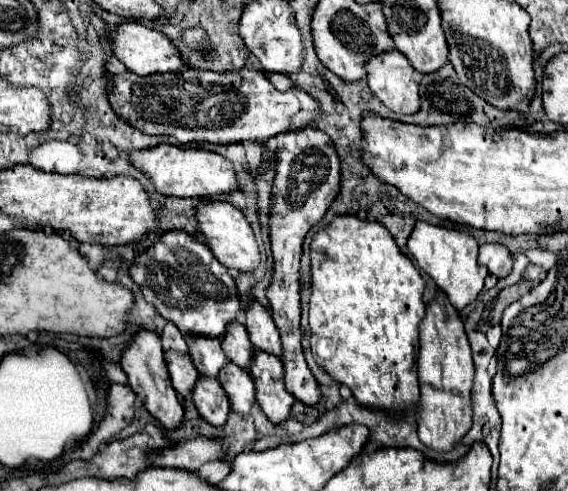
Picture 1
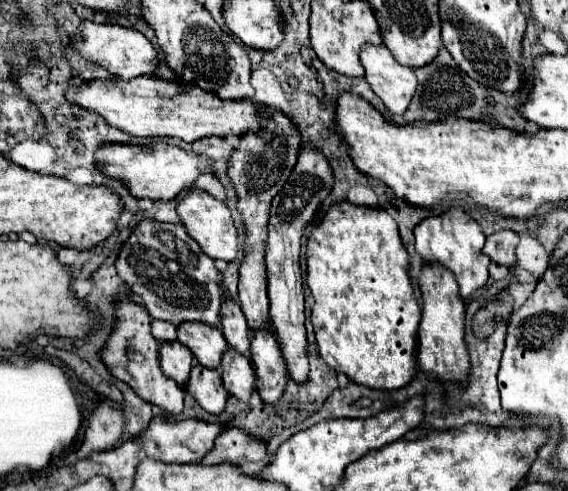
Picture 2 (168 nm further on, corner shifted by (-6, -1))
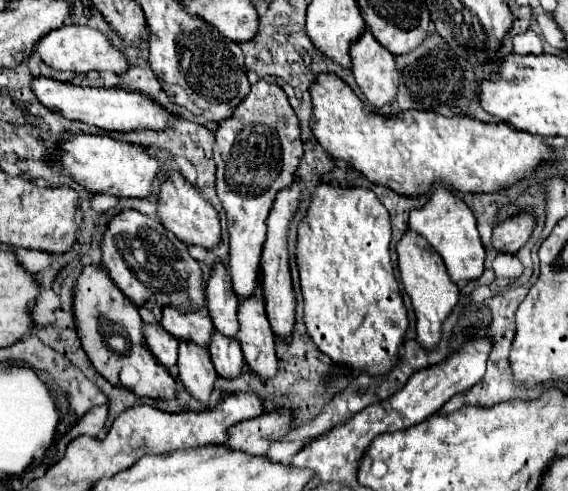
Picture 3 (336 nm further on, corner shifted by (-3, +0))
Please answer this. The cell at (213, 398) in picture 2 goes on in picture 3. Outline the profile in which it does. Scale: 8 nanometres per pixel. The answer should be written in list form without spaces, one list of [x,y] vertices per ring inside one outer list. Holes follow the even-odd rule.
[[[180,342],[178,352],[178,368],[180,378],[186,386],[186,390],[202,404],[208,402],[214,382],[216,382],[216,370],[208,358],[206,350],[196,350],[196,346],[188,346],[188,342]]]

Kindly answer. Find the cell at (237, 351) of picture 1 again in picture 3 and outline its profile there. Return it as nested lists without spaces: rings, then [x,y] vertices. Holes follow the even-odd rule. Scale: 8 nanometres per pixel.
[[[222,264],[214,266],[206,284],[206,304],[216,330],[228,338],[234,338],[238,332],[238,298],[232,290],[230,274]]]

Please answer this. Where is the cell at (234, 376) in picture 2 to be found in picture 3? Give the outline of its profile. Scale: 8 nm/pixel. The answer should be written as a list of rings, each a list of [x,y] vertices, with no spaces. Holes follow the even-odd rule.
[[[214,332],[212,342],[210,342],[210,358],[212,358],[212,364],[218,372],[218,376],[222,376],[226,380],[234,380],[242,374],[244,358],[242,358],[242,350],[234,338],[224,338],[224,336],[220,336],[220,332]]]

